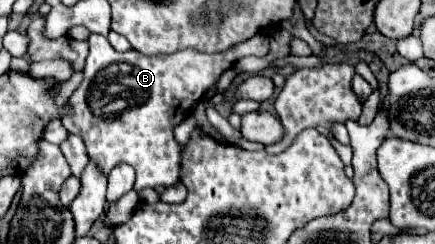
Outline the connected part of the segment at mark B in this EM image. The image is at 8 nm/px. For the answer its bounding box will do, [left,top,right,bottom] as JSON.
[61,34,269,192]

